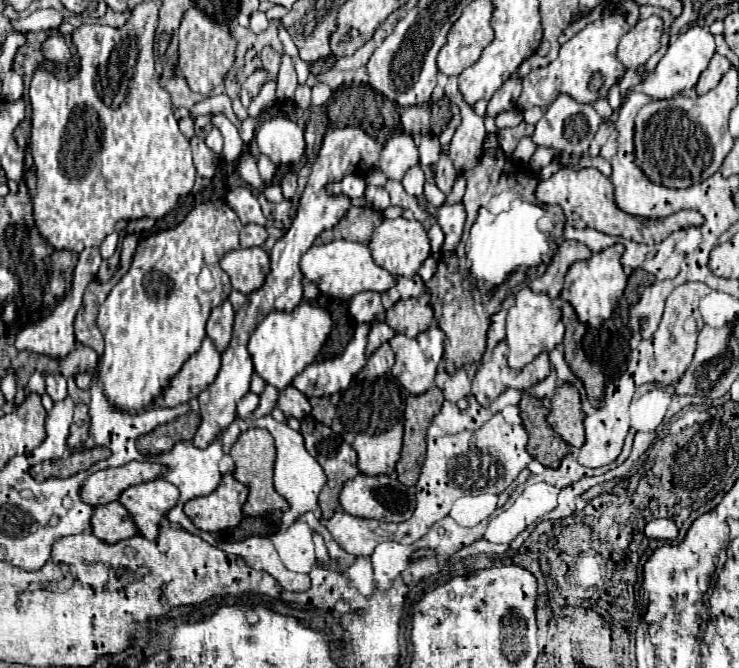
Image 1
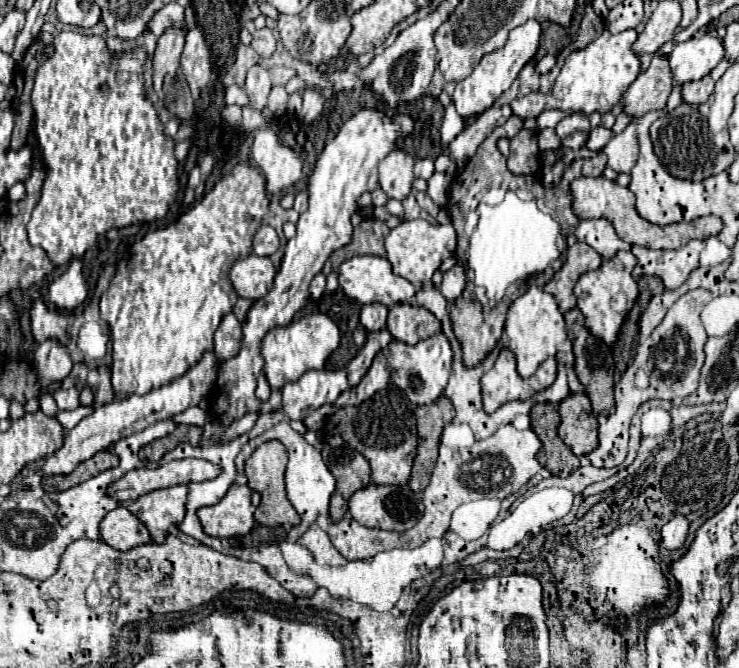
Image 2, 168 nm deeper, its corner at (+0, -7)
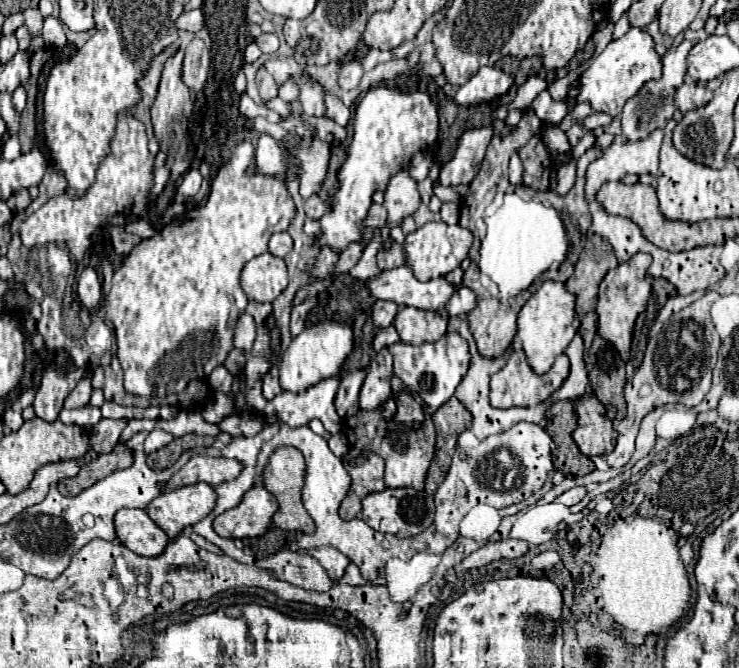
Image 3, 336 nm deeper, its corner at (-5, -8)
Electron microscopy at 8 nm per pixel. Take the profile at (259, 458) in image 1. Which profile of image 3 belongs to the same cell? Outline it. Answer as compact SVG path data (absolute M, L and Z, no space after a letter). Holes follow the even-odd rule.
M279 447L273 451L273 455L269 457L265 469L263 469L263 485L269 493L275 495L279 509L273 515L273 523L283 529L283 531L303 531L303 533L311 533L315 531L315 523L311 519L311 515L307 517L307 511L301 503L301 487L303 487L303 455L299 449L295 447Z

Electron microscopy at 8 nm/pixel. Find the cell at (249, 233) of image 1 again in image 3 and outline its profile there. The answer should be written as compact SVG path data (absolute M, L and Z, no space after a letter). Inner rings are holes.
M279 231L279 233L273 233L271 235L271 239L269 239L269 253L271 255L285 257L291 249L293 249L293 239L291 239L289 233Z

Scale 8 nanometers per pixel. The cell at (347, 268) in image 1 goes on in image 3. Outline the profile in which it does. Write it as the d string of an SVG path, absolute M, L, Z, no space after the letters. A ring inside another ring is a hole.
M403 265L403 267L381 271L379 275L371 277L367 281L367 289L375 299L393 301L401 307L409 305L417 309L437 311L439 307L447 305L453 285L447 283L445 277L421 283L413 277L411 269Z

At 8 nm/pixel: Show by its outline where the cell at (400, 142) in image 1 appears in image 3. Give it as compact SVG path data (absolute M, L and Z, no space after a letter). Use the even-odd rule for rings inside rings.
M407 169L395 173L385 191L385 207L387 207L387 225L395 227L401 225L403 217L413 215L421 203L419 191L417 191L417 181L409 175Z

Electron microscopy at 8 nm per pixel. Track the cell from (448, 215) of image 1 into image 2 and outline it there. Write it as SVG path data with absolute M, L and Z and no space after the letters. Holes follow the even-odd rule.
M458 262L452 270L444 272L444 280L442 280L442 286L440 286L440 292L442 296L448 300L448 302L454 302L462 290L464 290L464 284L466 284L466 276L464 276L464 268L462 264Z

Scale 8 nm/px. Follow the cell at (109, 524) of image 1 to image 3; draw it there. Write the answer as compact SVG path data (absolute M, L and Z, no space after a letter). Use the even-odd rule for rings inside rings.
M119 509L115 513L117 539L133 553L155 557L169 543L167 535L155 525L145 509Z

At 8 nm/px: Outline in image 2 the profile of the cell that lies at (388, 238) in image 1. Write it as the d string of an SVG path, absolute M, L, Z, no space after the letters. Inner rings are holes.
M404 220L386 236L386 258L390 260L394 274L406 278L416 286L430 282L432 274L440 268L442 260L450 258L454 250L456 250L456 230L452 224L432 226L426 220Z

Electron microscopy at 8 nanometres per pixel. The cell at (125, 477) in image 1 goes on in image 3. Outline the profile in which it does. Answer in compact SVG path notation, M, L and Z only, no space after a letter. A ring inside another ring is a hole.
M197 455L191 457L187 465L183 465L171 479L159 483L161 489L175 489L183 485L193 485L193 483L209 483L209 485L219 485L225 481L231 481L239 475L241 463L235 459L223 459L223 457L207 457L207 455Z

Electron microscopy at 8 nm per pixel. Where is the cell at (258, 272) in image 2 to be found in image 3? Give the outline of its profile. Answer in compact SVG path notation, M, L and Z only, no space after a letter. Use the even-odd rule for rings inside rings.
M271 253L251 259L241 271L241 287L253 301L273 301L287 287L285 261Z

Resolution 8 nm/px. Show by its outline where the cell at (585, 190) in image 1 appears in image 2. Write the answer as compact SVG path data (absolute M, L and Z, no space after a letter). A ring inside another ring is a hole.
M604 176L598 178L576 178L572 182L572 196L574 196L574 214L584 220L584 218L606 218L614 224L618 236L630 244L654 248L654 250L676 250L686 246L686 242L698 238L706 240L710 236L716 236L722 230L722 218L714 216L702 216L692 222L682 222L682 224L670 224L670 226L654 226L652 222L646 222L636 210L634 210L634 194L630 188L622 188L612 180L606 180Z

